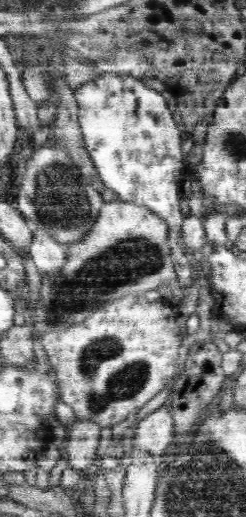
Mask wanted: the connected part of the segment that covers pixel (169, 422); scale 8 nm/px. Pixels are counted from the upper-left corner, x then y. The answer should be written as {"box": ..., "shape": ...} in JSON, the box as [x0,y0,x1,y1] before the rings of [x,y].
{"box":[132,406,174,456],"shape":[[[169,406],[159,407],[138,422],[132,437],[134,450],[140,448],[150,454],[161,456],[172,444],[174,426]]]}

